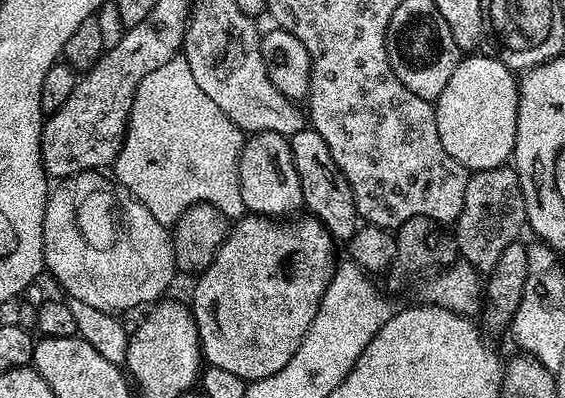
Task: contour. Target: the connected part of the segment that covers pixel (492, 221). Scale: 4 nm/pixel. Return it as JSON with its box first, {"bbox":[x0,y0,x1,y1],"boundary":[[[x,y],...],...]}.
{"bbox":[454,167,525,274],"boundary":[[[515,167],[472,172],[466,182],[466,202],[462,204],[462,214],[454,221],[460,260],[474,266],[477,272],[487,274],[496,265],[498,258],[502,258],[506,246],[521,239],[520,231],[525,231],[525,228],[524,195]]]}

